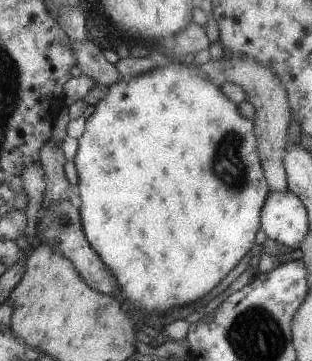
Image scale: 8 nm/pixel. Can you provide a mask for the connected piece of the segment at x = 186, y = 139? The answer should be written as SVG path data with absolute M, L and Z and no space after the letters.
M178 59L172 63L162 61L158 68L153 68L150 72L142 72L134 77L125 76L114 82L108 88L108 94L95 105L94 113L86 119L84 134L78 138L79 147L74 162L79 176L79 211L84 234L90 246L116 274L122 290L128 294L126 298L145 316L164 315L169 310L181 309L204 298L254 248L256 232L261 230L260 214L270 188L256 148L258 141L254 122L242 116L238 105L223 90L208 78L202 78L192 65Z

